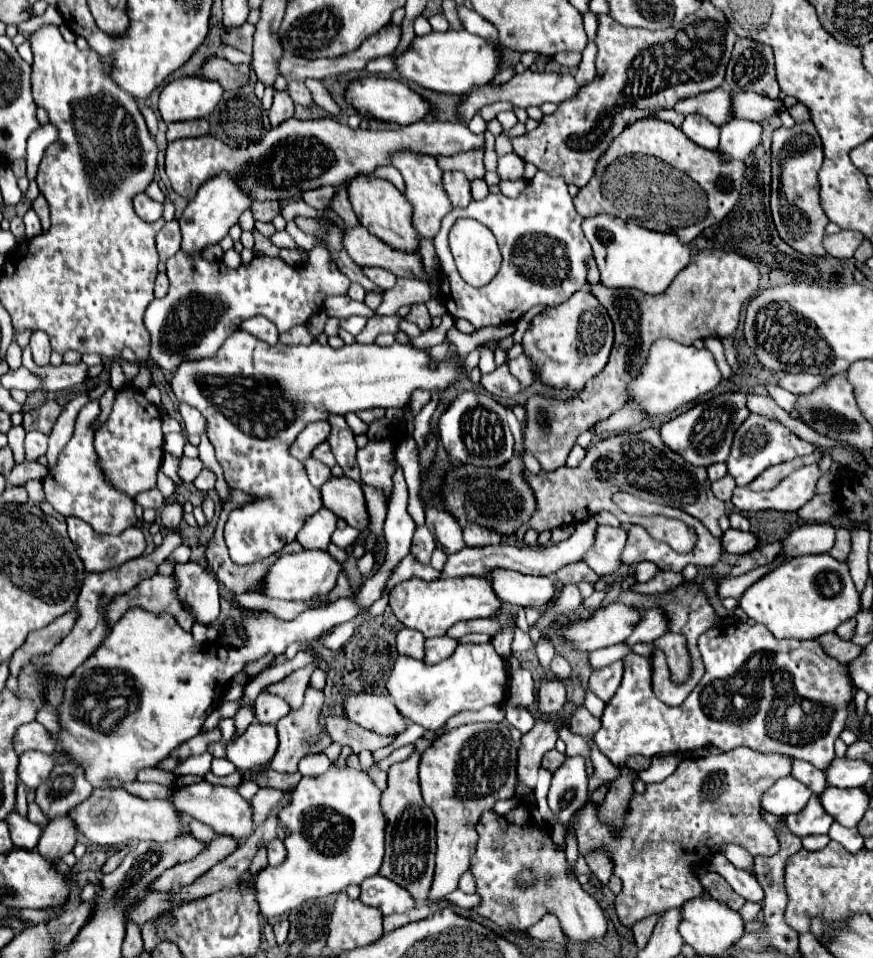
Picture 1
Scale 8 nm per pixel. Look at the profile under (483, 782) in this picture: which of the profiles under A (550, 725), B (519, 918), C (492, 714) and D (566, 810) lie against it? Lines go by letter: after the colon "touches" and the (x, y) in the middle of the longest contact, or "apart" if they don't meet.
A: touches (516, 765)
B: touches (478, 836)
C: touches (467, 724)
D: apart

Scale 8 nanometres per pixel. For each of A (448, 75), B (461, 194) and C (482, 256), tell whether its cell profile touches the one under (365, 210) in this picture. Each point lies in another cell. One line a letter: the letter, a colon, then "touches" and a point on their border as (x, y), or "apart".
A: apart
B: apart
C: apart

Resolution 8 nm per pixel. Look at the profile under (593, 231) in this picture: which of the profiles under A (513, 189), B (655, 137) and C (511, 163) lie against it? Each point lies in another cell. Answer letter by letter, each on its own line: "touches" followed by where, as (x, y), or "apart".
A: apart
B: touches (640, 226)
C: apart

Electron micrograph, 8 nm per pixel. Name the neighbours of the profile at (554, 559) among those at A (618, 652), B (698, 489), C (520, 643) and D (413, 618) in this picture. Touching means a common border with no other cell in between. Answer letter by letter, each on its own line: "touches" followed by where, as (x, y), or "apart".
A: apart
B: touches (584, 520)
C: apart
D: touches (462, 576)

